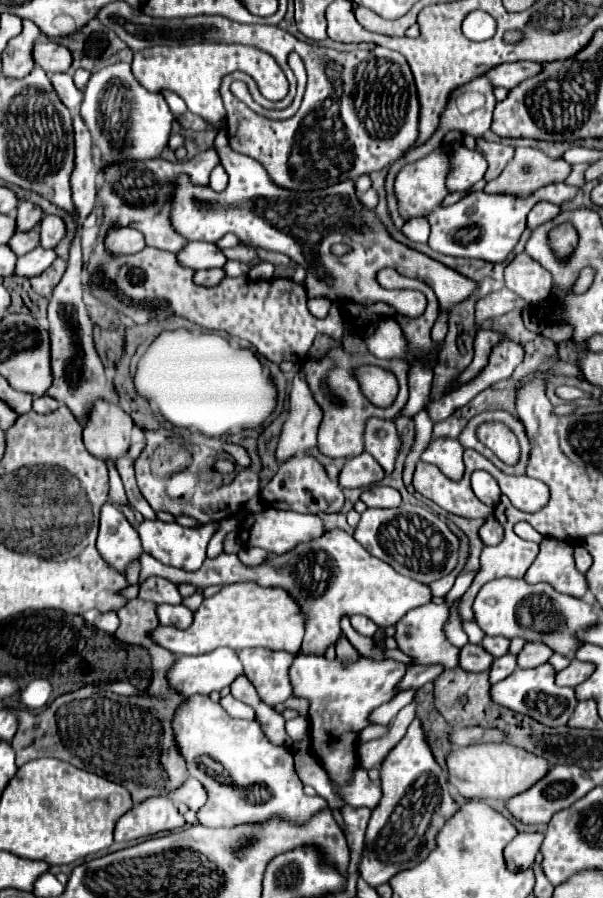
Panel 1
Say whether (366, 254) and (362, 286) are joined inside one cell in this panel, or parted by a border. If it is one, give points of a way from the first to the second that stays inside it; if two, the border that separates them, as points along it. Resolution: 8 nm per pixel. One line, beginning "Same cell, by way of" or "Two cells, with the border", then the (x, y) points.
Same cell, by way of (362, 270)

